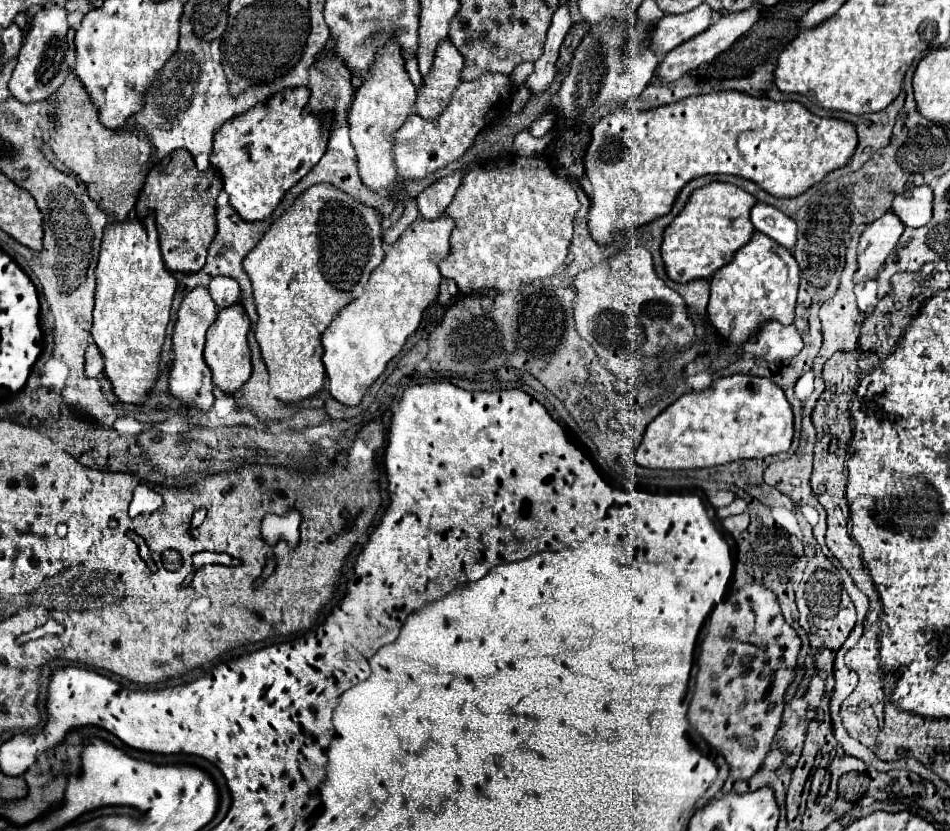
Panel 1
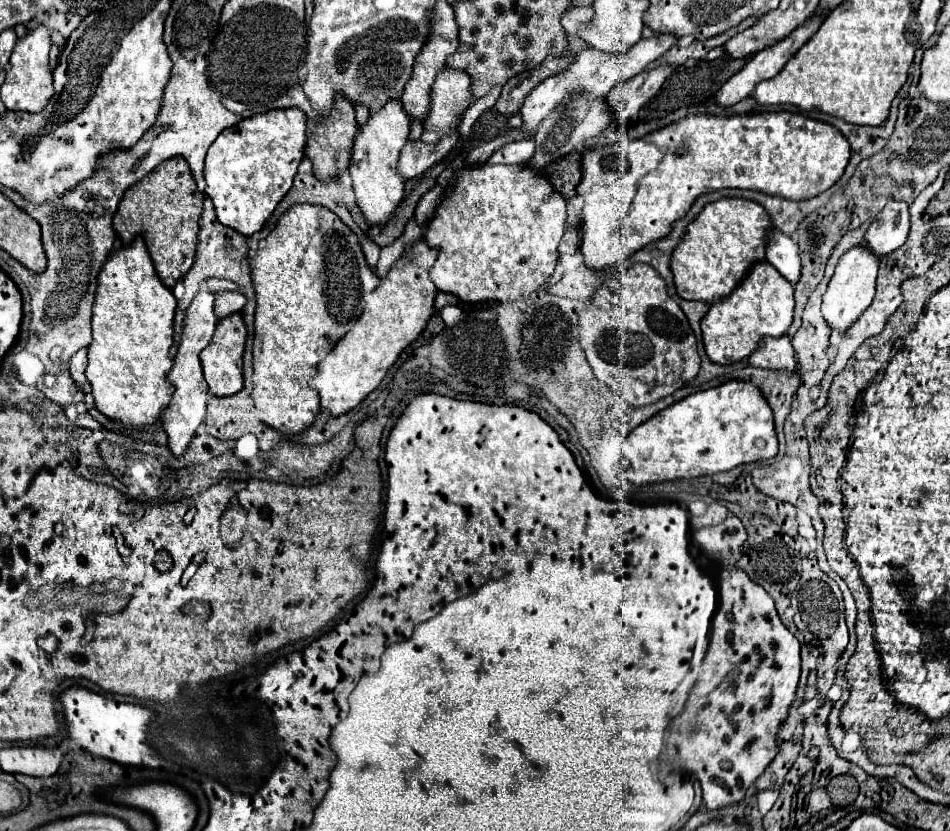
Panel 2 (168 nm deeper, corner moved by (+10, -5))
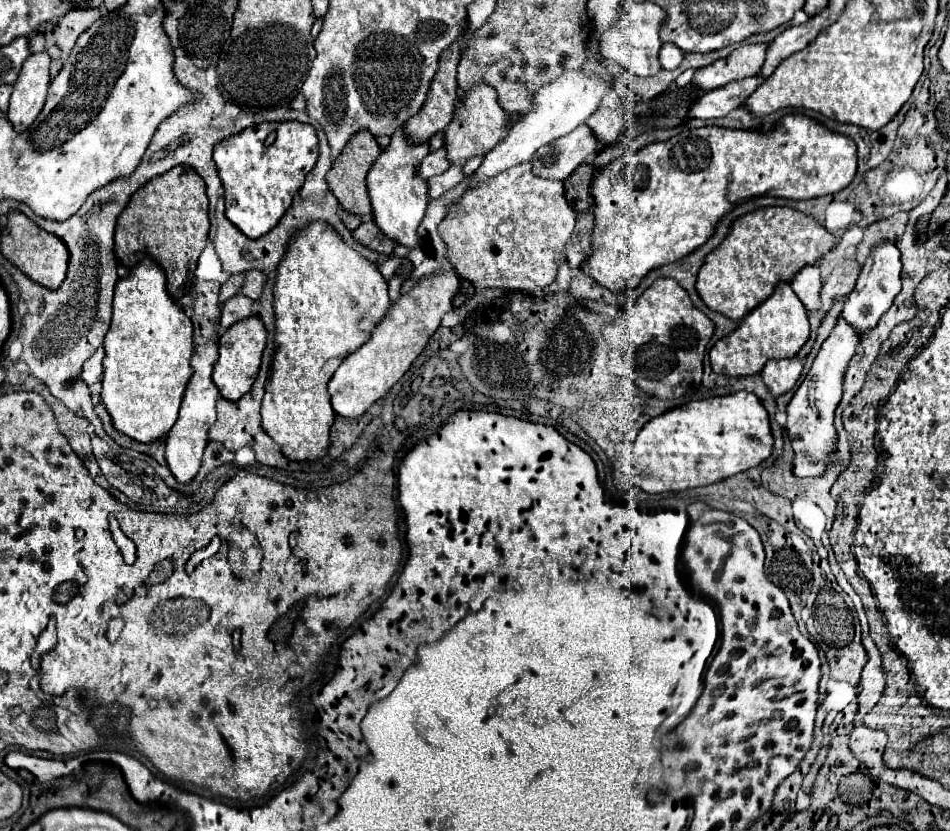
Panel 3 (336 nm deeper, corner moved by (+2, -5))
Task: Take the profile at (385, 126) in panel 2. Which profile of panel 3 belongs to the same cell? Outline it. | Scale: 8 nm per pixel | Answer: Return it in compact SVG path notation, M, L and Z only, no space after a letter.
M395 131L395 135L391 135L389 147L379 155L379 159L375 161L375 165L367 175L367 189L373 203L373 219L377 227L387 237L409 249L419 243L417 227L429 203L427 197L429 185L425 179L419 177L419 163L427 157L427 153L429 153L429 145L411 145L407 143L403 131Z

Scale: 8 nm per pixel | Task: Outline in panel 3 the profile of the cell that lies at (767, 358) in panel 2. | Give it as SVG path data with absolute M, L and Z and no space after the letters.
M793 357L793 359L767 363L761 377L763 377L763 383L769 387L771 395L779 397L797 385L801 371L803 371L803 365L799 363L797 357Z

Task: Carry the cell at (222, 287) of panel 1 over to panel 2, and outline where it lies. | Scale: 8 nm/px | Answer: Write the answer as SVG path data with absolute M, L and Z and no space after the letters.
M219 291L215 293L215 315L227 317L231 313L239 313L245 305L245 297L239 291Z

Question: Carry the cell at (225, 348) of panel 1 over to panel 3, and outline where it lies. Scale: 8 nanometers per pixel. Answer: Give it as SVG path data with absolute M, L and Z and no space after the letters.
M255 315L231 325L219 337L219 359L213 367L213 383L217 385L221 397L225 397L229 401L237 401L251 389L253 381L257 379L265 343L267 343L267 331L263 327L263 321Z

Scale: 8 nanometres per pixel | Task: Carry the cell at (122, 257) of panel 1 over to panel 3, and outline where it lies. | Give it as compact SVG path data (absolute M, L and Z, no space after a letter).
M143 257L141 263L135 269L131 269L131 273L125 279L119 279L113 299L113 321L109 333L105 335L103 347L105 347L105 359L103 359L105 375L103 375L101 401L105 403L113 419L113 427L119 433L141 443L163 439L177 421L185 387L193 375L191 357L195 353L195 345L193 345L191 319L169 297L165 289L165 273L159 269L159 265L153 259Z

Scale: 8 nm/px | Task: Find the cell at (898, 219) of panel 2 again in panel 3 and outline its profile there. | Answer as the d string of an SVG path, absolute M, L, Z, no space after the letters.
M889 241L889 243L881 243L877 249L871 251L871 255L867 257L865 265L863 265L863 271L859 275L859 281L857 281L857 287L851 291L851 295L847 297L845 305L843 305L843 311L841 311L841 317L851 325L851 329L859 335L859 339L869 331L873 329L881 315L891 307L891 303L895 301L895 295L901 291L901 279L899 279L899 273L901 273L901 253L899 249L895 247L895 241Z

